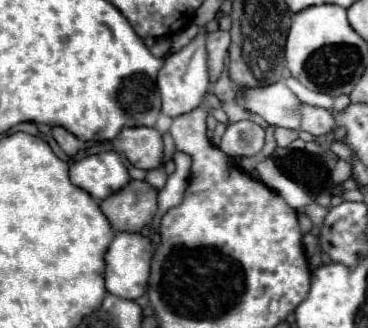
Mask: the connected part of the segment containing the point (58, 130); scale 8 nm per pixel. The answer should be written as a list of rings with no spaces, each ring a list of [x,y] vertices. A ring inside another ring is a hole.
[[[54,127],[54,129],[52,129],[52,135],[54,135],[56,143],[60,145],[60,149],[62,149],[68,157],[76,157],[80,149],[94,145],[94,143],[82,143],[82,141],[78,141],[72,133],[68,133],[68,131],[62,129],[62,127]]]

